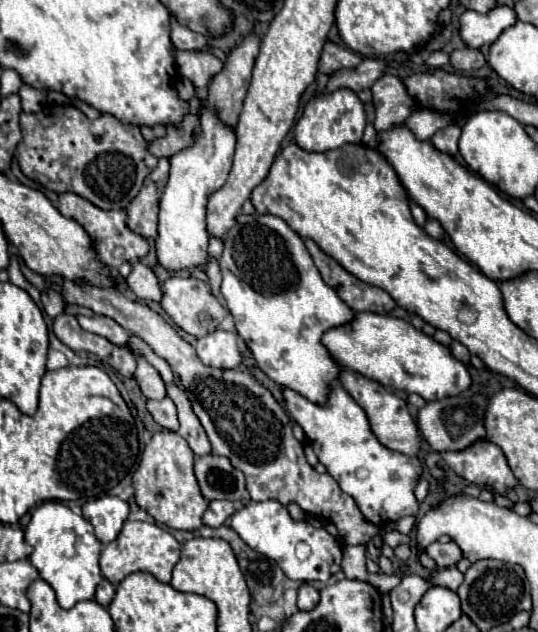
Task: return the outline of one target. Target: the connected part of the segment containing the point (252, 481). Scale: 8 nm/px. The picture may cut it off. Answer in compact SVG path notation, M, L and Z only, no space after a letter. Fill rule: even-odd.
M64 281L62 295L66 303L84 305L98 315L114 319L126 331L146 341L158 357L168 361L184 391L188 393L192 409L212 443L212 455L228 457L232 467L244 473L246 489L252 501L276 499L282 505L296 501L308 515L322 515L322 519L334 523L338 527L338 539L344 545L366 545L374 537L382 537L384 545L390 545L392 549L399 544L409 544L408 535L396 530L382 531L378 525L370 523L358 509L356 501L346 495L328 473L318 475L308 465L304 449L292 433L290 415L250 371L224 371L204 365L196 355L196 349L184 341L158 313L154 313L144 303L126 299L124 293L118 293L118 289L98 289L90 285L80 287L72 281Z

